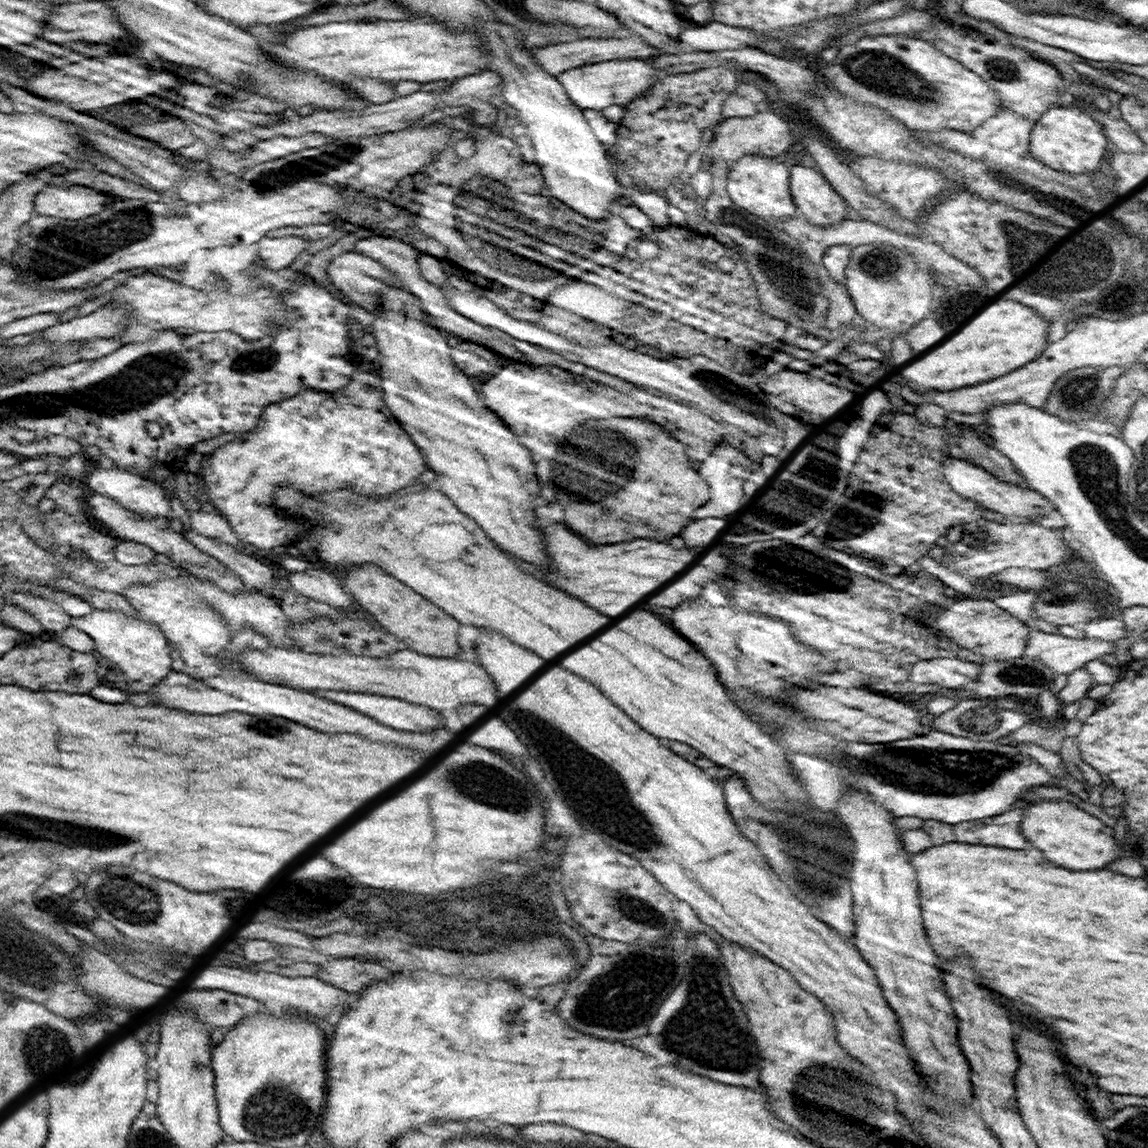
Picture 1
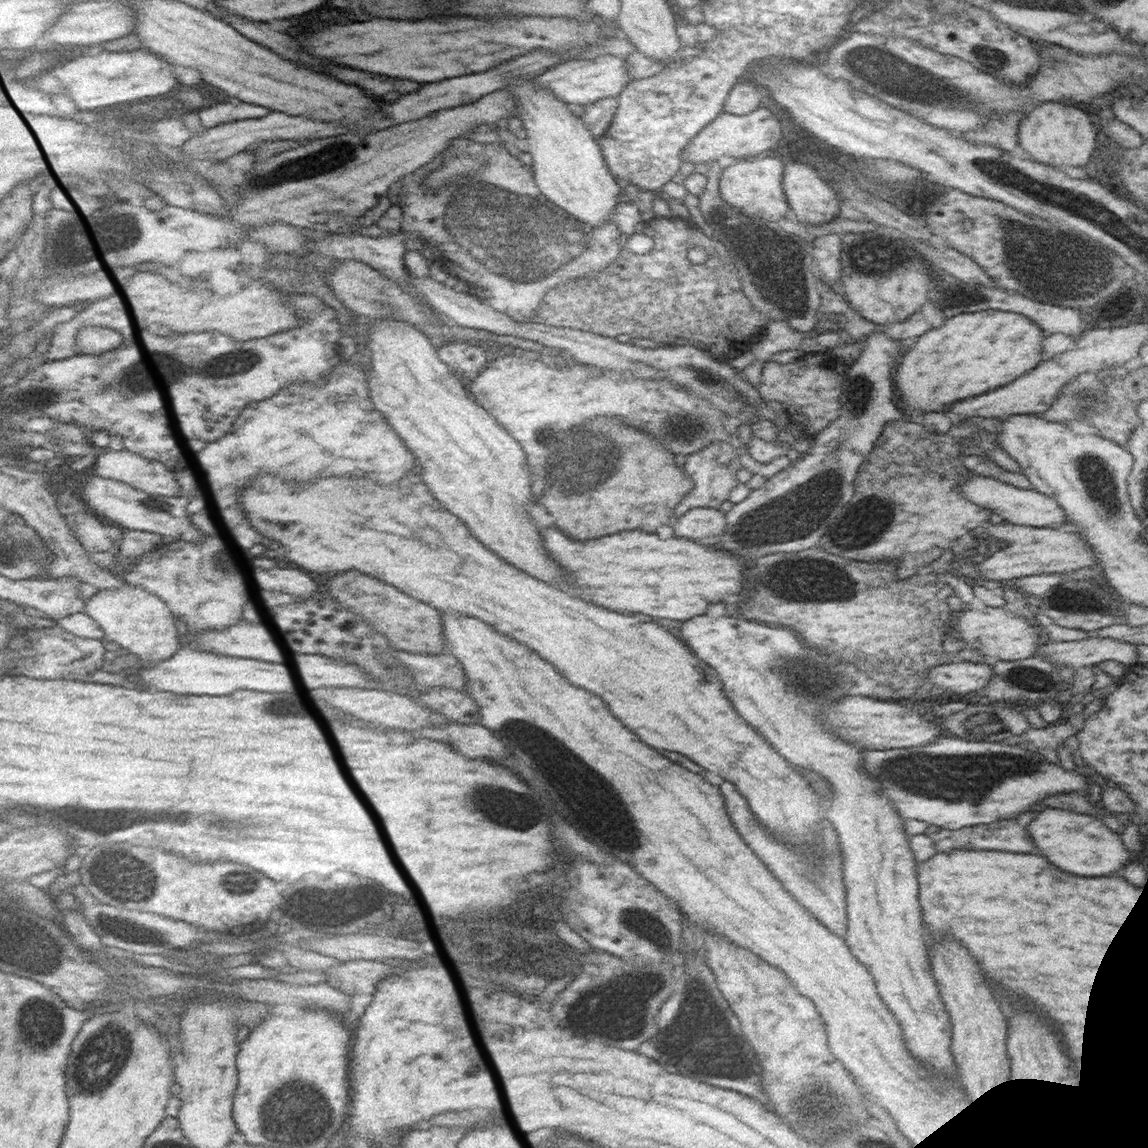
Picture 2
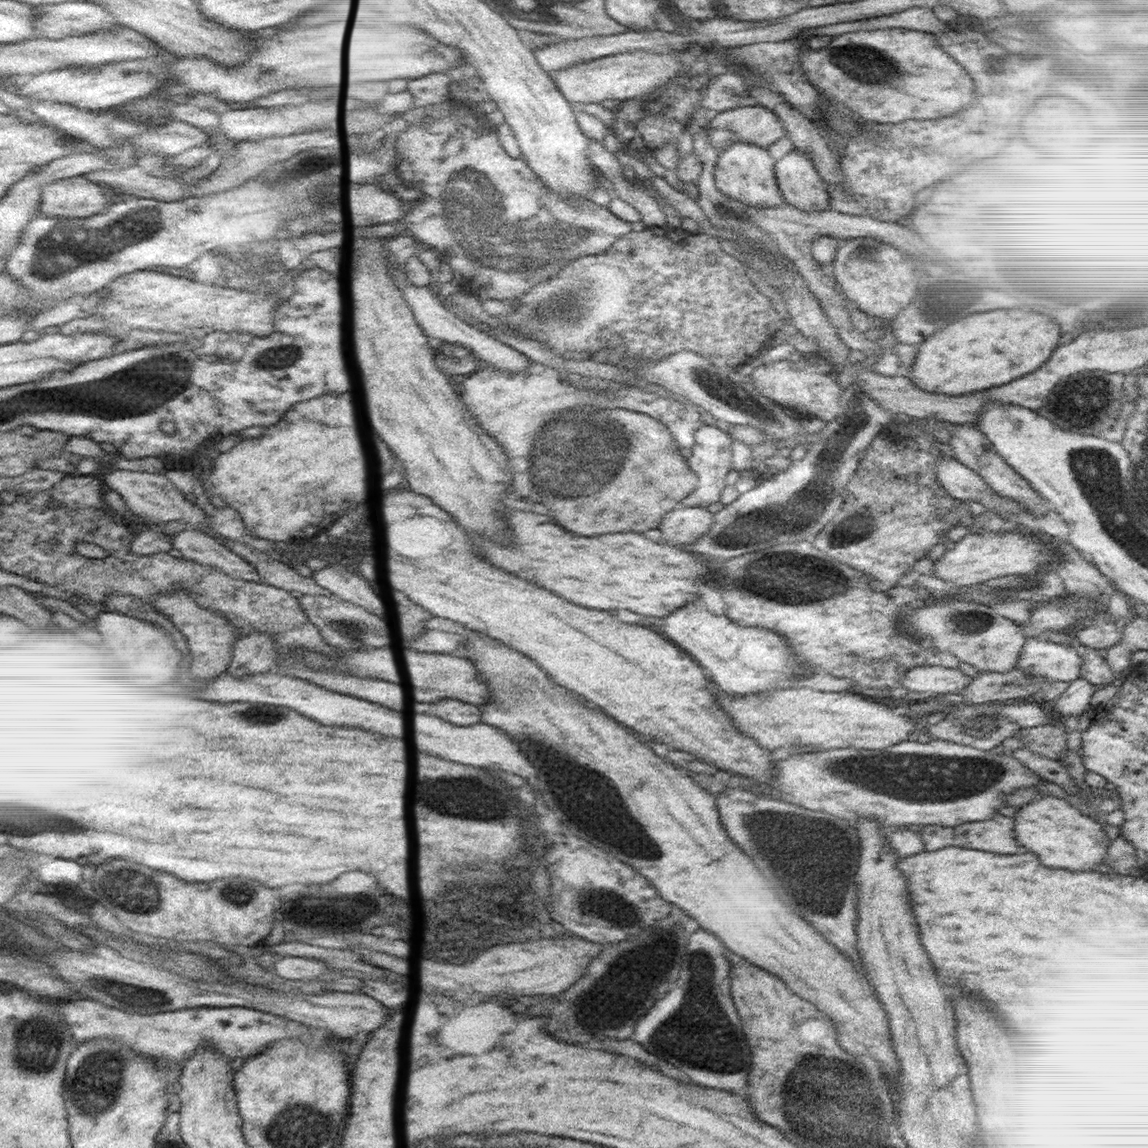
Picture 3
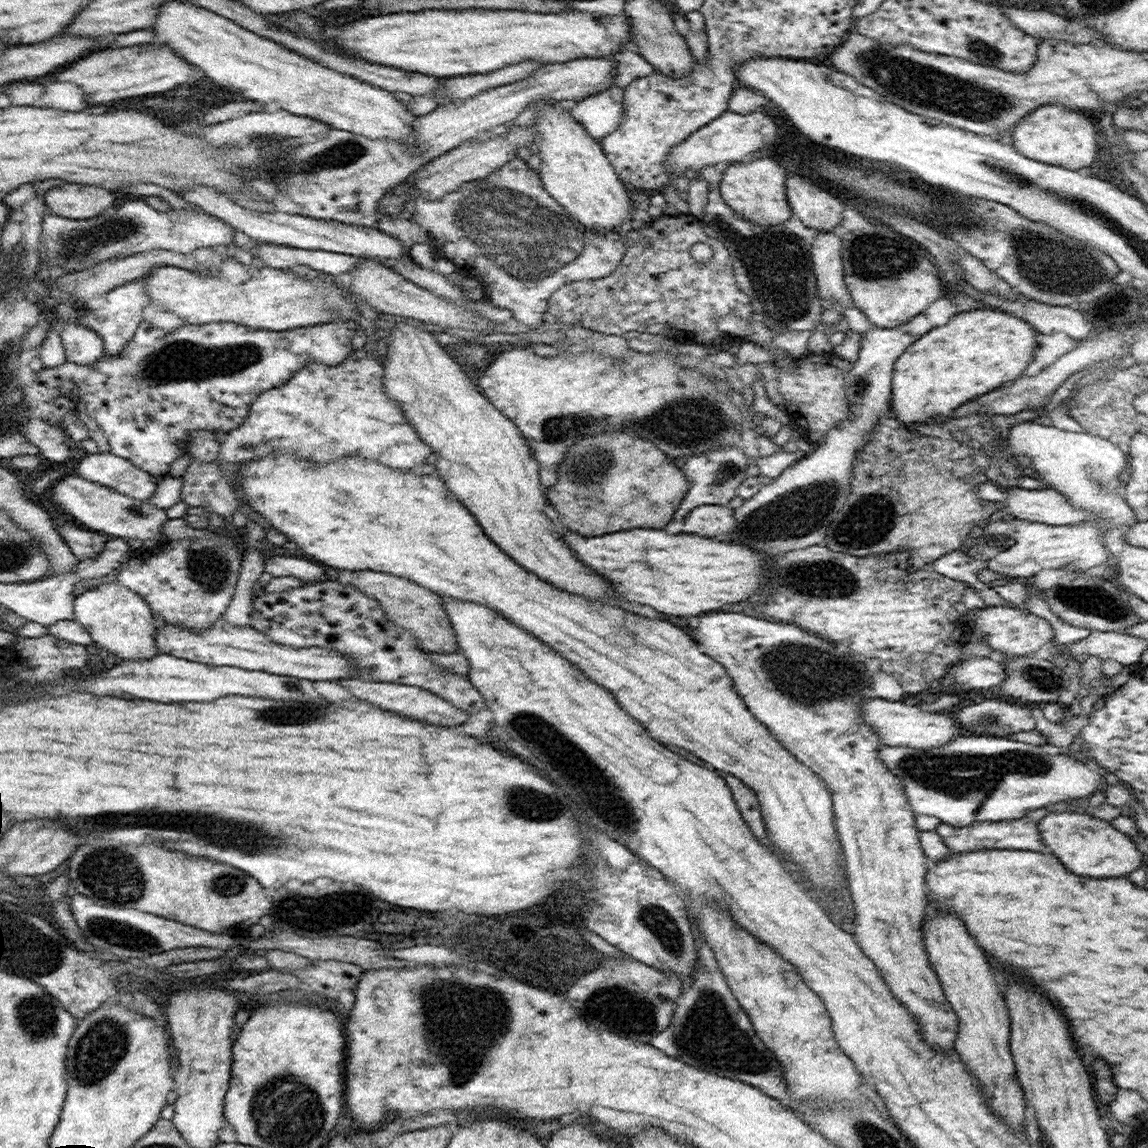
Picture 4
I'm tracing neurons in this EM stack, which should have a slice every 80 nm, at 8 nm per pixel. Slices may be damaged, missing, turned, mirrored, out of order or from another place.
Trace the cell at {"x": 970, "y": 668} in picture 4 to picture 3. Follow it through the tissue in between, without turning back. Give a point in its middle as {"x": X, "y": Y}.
{"x": 942, "y": 680}

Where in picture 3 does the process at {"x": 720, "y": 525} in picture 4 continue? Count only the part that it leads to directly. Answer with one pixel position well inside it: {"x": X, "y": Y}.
{"x": 686, "y": 525}

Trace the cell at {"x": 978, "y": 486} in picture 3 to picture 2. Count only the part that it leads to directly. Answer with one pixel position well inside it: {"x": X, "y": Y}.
{"x": 1020, "y": 507}

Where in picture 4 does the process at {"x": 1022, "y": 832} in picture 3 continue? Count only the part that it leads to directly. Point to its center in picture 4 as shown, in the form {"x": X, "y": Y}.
{"x": 1092, "y": 848}

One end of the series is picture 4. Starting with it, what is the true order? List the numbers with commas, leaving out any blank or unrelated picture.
4, 2, 1, 3

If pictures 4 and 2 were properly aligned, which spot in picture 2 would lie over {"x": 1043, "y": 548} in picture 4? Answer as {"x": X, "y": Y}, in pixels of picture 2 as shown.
{"x": 1041, "y": 549}

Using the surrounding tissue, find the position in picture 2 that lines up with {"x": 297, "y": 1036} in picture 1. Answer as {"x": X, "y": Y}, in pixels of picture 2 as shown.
{"x": 317, "y": 1043}

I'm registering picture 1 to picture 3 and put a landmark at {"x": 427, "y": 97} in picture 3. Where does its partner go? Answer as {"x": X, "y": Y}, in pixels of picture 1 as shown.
{"x": 438, "y": 100}

